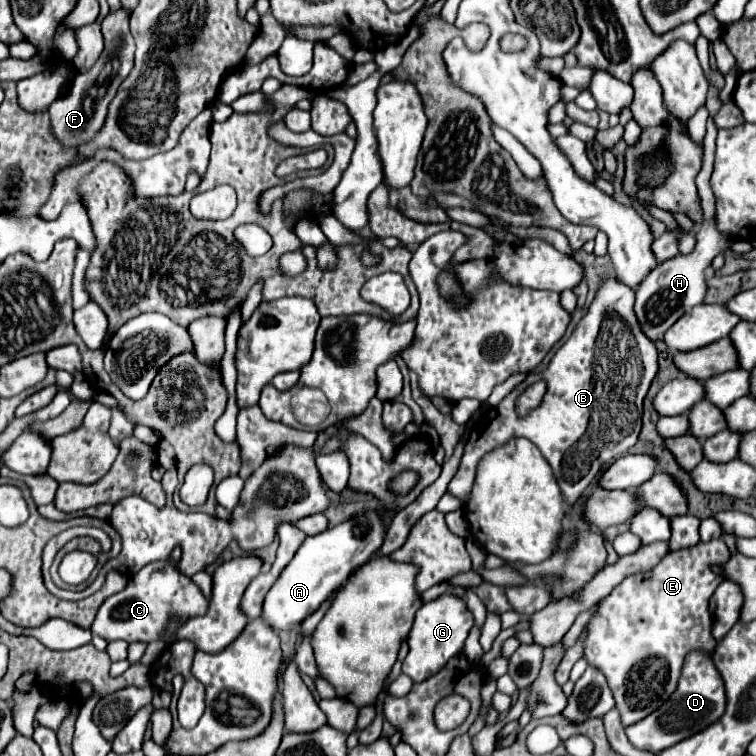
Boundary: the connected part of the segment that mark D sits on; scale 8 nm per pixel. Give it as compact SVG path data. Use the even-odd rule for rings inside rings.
M692 652L692 656L686 658L674 696L670 696L670 700L662 704L658 712L652 712L650 716L646 716L646 720L640 720L640 724L628 726L626 736L638 750L662 752L674 746L676 742L718 722L724 710L726 710L726 690L716 666L712 664L712 658L706 656L704 652Z

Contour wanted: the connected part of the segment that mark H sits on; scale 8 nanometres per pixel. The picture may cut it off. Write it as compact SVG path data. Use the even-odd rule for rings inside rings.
M704 220L696 232L696 248L694 252L682 256L674 256L662 264L658 264L638 286L636 290L636 302L634 312L638 318L638 324L642 332L656 342L660 336L664 336L666 328L670 328L684 312L694 308L696 304L702 304L706 294L706 282L704 282L704 270L710 266L712 258L722 252L722 248L728 248L730 242L734 242L730 236L722 236L714 228L714 220Z

